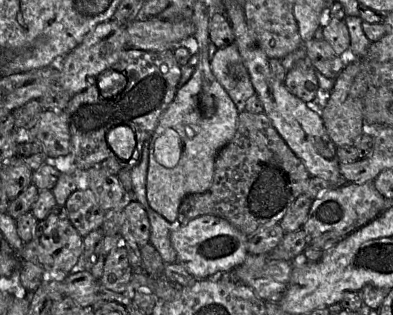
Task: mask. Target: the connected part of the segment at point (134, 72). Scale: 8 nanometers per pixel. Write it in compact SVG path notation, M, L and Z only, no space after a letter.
M125 48L117 62L89 82L82 91L70 99L64 109L70 132L71 152L82 170L98 166L107 158L116 158L106 142L107 132L118 125L132 129L136 144L131 158L122 162L123 168L132 168L140 161L145 143L149 144L157 122L173 100L181 70L173 49L145 51Z

